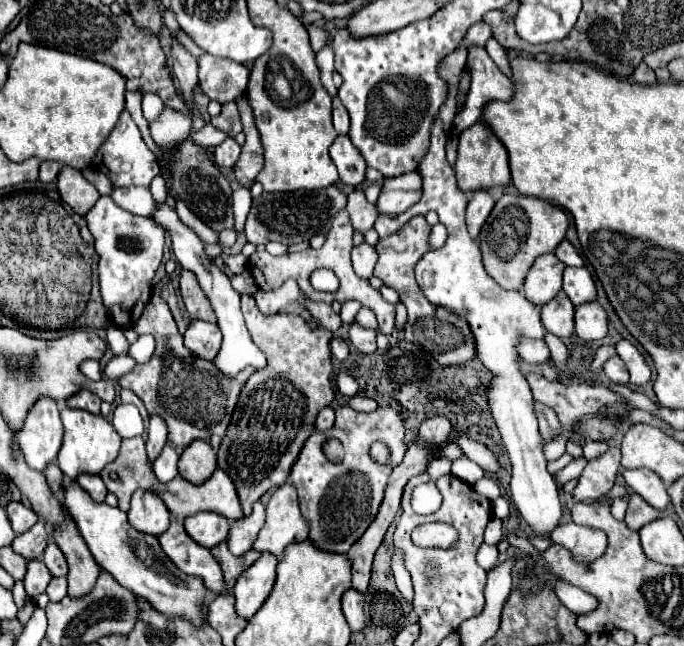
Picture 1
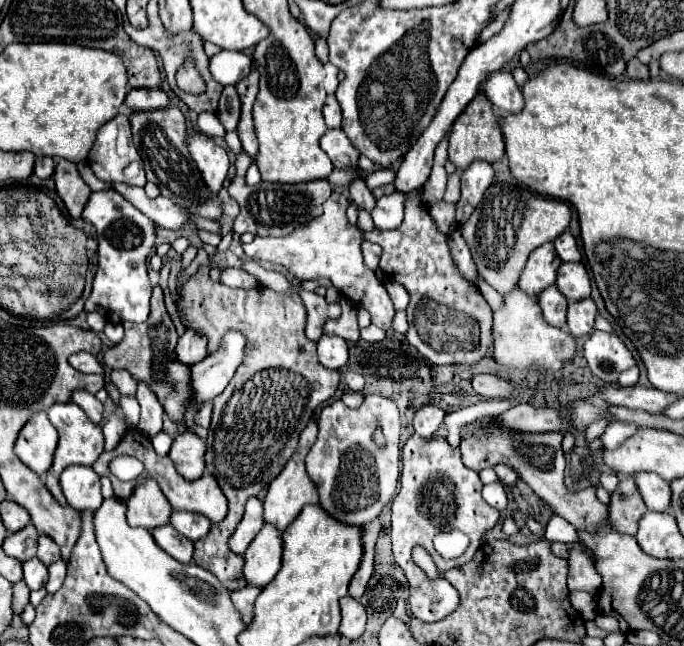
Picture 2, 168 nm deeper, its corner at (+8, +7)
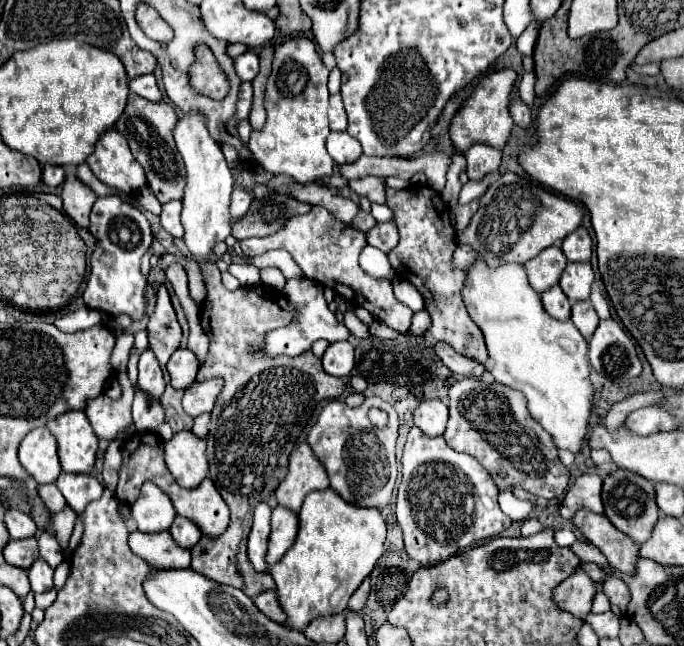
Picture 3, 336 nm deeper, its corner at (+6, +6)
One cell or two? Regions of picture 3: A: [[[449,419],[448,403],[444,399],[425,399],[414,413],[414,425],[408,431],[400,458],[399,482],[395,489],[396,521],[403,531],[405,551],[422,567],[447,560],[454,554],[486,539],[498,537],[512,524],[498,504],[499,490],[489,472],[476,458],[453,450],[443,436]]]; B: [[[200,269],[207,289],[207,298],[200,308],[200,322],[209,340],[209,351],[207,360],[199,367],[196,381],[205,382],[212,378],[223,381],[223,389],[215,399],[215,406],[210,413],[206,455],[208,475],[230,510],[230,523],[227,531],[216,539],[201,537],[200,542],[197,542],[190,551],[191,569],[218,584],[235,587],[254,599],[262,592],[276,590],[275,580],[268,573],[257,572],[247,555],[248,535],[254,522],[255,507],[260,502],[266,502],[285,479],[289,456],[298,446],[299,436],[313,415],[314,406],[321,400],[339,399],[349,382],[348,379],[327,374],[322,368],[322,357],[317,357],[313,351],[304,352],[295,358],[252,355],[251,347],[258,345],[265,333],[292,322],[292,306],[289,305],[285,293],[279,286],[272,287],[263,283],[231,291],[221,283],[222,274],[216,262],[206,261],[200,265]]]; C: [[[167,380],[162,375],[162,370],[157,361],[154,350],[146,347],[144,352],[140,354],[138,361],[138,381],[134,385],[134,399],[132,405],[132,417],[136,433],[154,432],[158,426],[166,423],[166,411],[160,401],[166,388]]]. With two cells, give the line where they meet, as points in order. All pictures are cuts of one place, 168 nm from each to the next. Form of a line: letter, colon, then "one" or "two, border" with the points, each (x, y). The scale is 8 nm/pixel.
A: two, border (414, 425), (417, 425), (431, 436), (442, 435)
B: one
C: two, border (137, 382), (149, 396), (159, 401)

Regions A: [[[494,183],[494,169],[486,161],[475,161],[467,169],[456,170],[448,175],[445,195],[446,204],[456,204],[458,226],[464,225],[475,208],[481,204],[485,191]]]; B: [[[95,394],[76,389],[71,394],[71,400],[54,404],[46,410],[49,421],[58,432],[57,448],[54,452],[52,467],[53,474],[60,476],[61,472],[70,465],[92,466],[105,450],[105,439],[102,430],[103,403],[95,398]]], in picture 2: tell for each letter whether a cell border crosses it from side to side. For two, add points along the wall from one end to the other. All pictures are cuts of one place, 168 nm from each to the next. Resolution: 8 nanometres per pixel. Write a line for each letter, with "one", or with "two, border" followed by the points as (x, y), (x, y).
A: two, border (461, 171), (459, 173), (459, 197), (456, 203)
B: two, border (70, 401), (92, 422), (101, 424)

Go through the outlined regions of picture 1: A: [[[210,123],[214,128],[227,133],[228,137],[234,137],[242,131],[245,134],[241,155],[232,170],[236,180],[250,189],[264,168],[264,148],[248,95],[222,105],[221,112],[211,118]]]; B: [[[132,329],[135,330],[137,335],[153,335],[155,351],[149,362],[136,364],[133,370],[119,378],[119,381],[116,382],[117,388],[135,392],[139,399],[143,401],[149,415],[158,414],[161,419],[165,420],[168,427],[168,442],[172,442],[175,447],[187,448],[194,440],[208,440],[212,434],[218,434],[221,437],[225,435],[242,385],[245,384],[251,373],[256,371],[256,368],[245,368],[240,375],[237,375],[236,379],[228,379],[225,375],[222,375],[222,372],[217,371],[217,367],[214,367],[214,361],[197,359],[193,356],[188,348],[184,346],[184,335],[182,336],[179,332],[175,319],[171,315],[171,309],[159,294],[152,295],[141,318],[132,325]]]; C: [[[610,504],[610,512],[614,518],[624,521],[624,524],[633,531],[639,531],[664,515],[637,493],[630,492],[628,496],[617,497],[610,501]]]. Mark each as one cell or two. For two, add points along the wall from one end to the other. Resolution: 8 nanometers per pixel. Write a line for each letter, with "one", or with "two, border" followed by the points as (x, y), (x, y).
A: two, border (235, 101), (239, 116), (242, 130)
B: one
C: two, border (629, 494), (627, 507), (624, 520)

